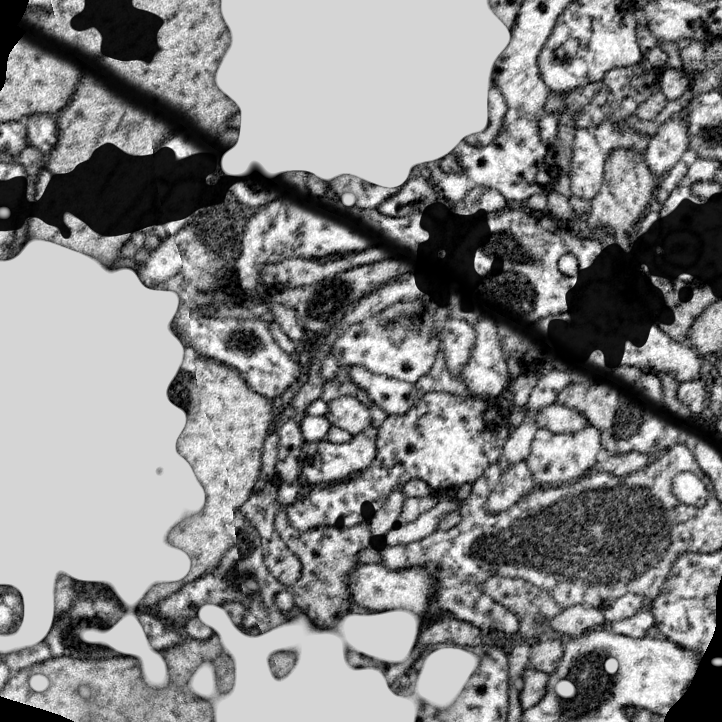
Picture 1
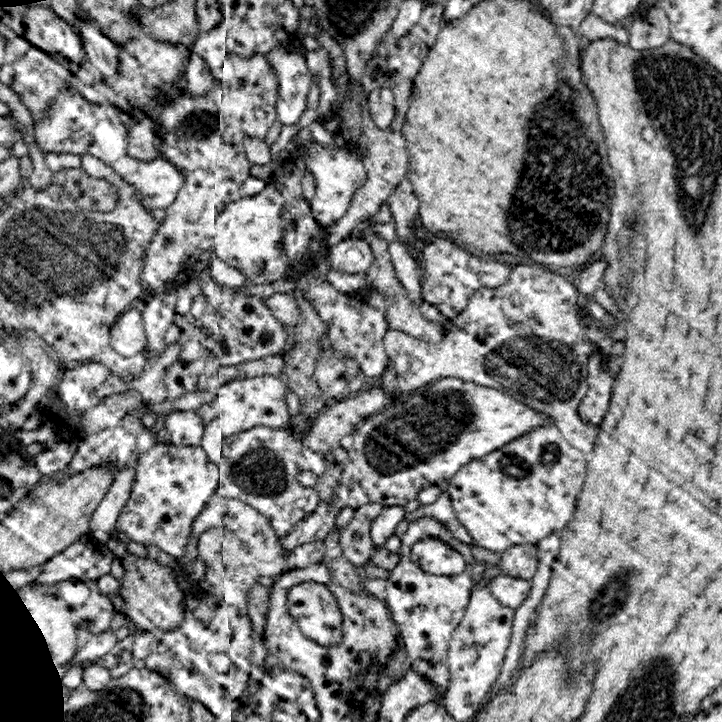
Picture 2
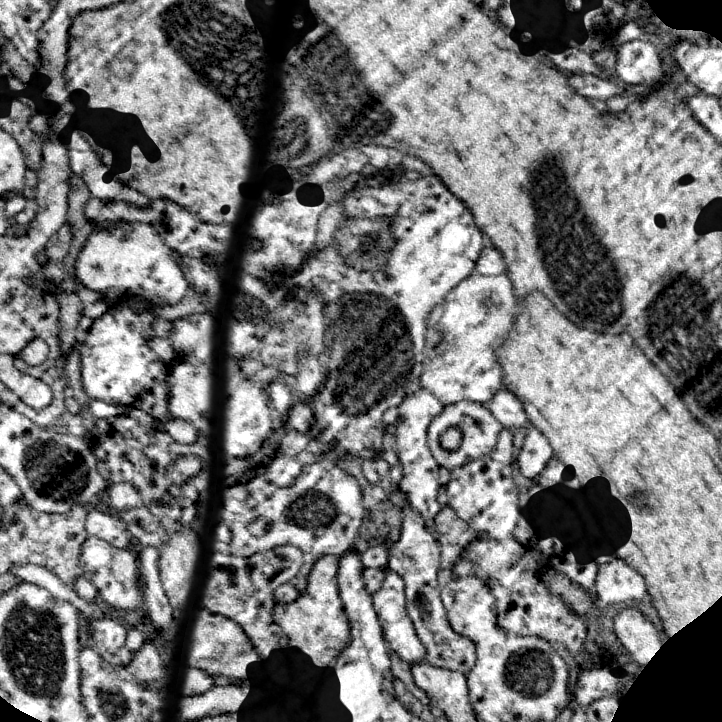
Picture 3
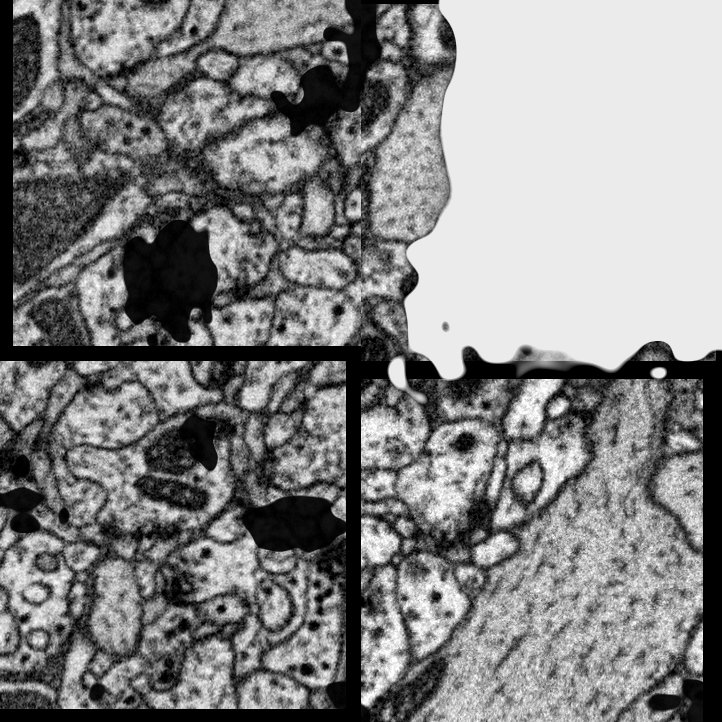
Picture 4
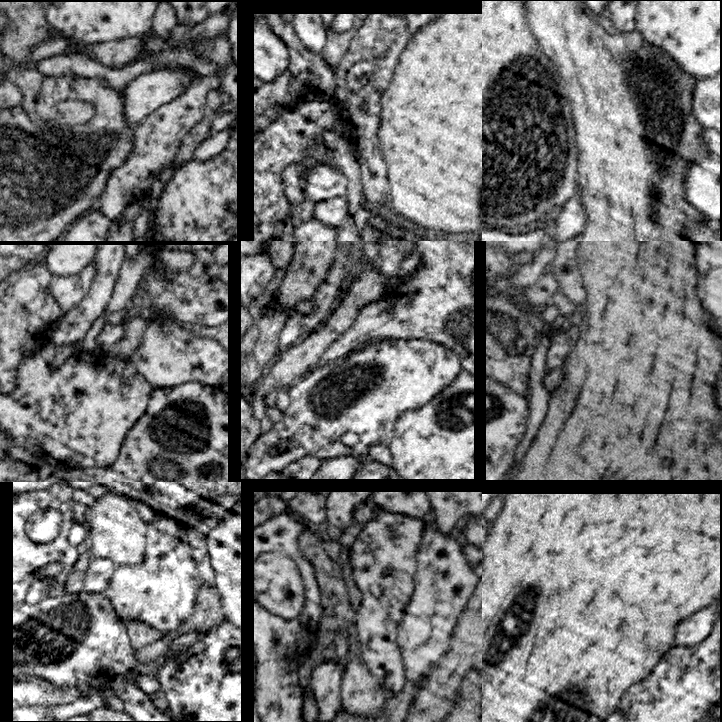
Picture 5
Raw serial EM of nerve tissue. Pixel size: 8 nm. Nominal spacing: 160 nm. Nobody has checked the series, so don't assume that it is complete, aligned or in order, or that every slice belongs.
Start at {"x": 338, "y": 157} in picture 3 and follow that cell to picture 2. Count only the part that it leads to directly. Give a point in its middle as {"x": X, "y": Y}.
{"x": 525, "y": 338}

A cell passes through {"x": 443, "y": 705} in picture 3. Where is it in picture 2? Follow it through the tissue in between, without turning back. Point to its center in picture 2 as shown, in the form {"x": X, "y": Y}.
{"x": 239, "y": 545}

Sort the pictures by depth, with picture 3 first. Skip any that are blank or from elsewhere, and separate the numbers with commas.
3, 2, 5, 1, 4

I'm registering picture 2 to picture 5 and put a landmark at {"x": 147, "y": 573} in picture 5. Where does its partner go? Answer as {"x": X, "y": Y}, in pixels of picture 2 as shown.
{"x": 196, "y": 659}

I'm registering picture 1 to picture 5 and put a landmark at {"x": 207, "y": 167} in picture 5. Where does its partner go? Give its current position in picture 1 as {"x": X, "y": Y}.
{"x": 417, "y": 492}

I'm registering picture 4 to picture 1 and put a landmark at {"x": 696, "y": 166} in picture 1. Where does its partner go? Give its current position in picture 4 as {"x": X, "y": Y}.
{"x": 48, "y": 623}

